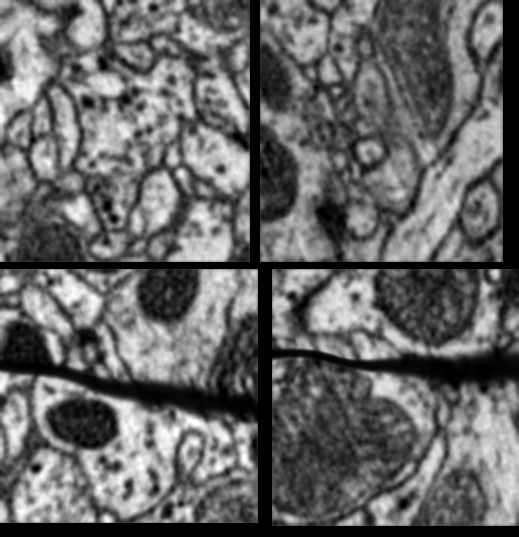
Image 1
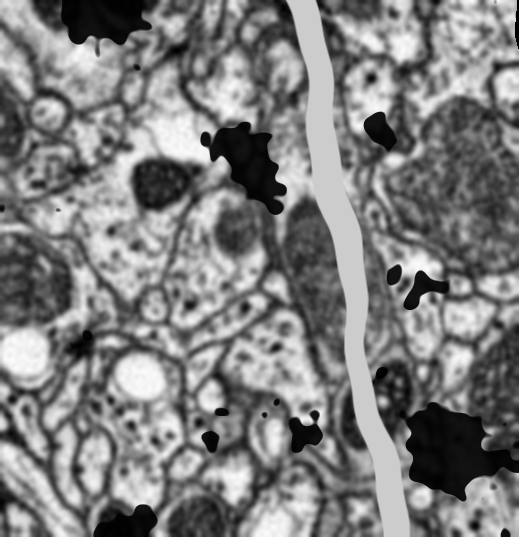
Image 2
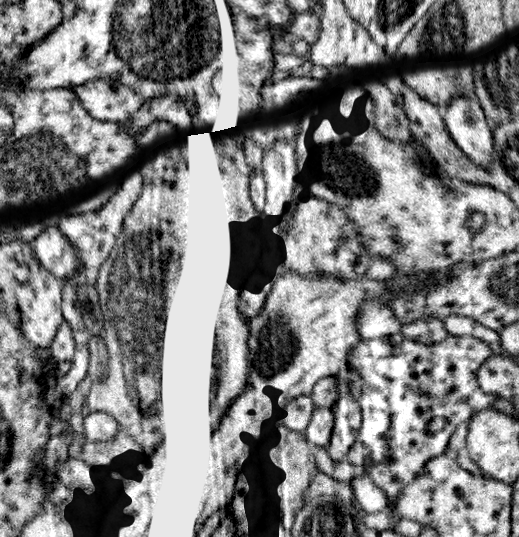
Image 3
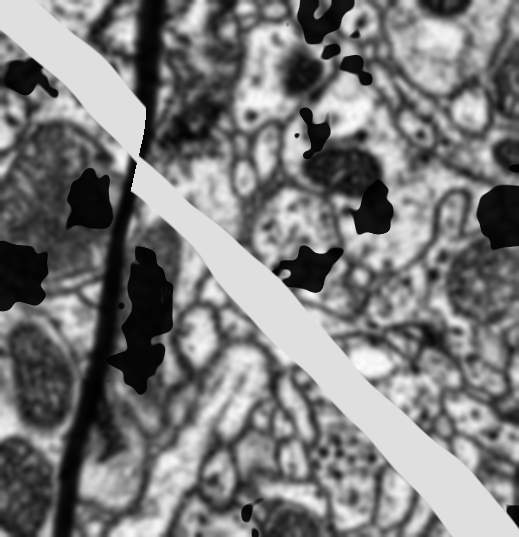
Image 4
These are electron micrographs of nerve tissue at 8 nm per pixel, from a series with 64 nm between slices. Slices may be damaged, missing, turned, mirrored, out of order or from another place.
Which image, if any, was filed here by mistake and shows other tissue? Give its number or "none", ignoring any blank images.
none

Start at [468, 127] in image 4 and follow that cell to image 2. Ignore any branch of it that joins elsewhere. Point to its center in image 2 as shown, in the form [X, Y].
[49, 112]

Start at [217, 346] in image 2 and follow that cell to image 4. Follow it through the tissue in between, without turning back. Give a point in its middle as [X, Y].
[297, 408]

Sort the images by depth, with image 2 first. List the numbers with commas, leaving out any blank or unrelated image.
2, 4, 1, 3

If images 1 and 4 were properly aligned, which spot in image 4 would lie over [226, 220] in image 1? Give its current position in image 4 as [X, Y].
[507, 487]

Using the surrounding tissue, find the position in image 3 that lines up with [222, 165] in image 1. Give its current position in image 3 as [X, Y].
[502, 448]

